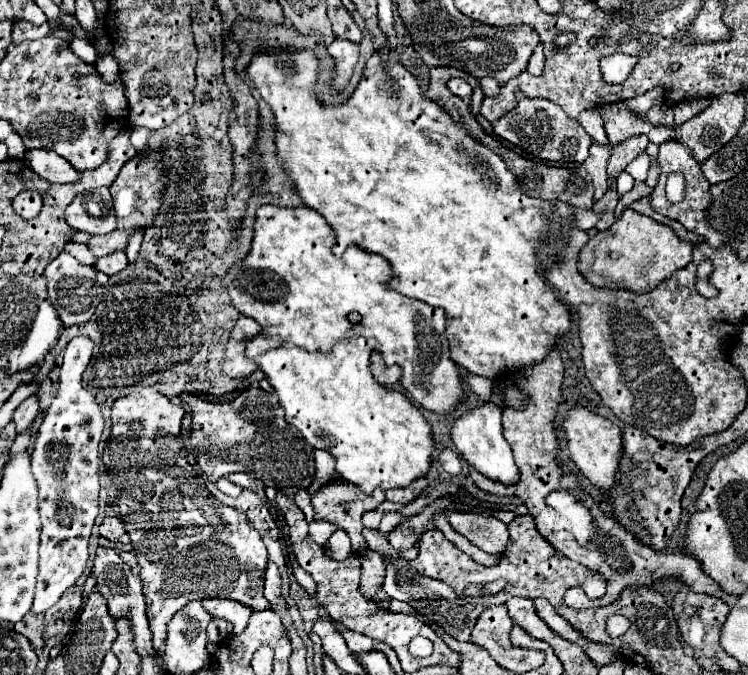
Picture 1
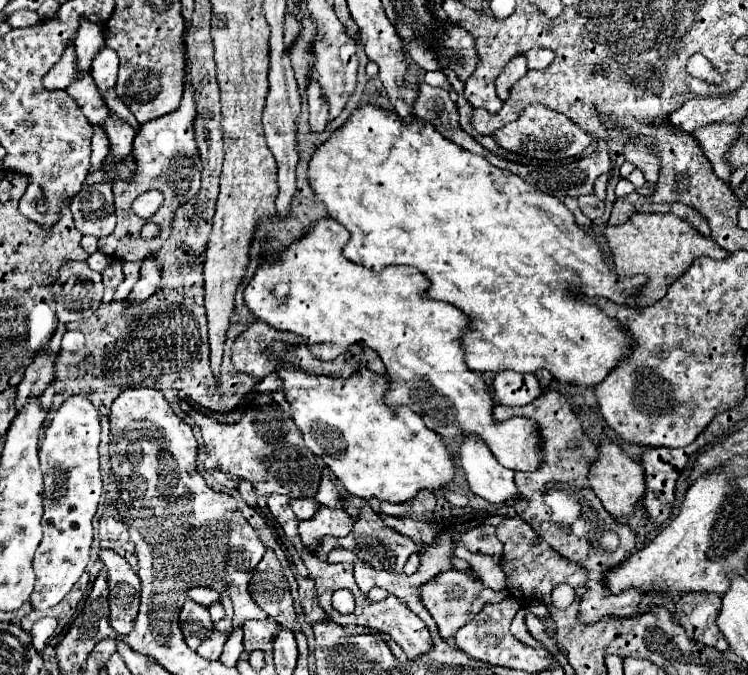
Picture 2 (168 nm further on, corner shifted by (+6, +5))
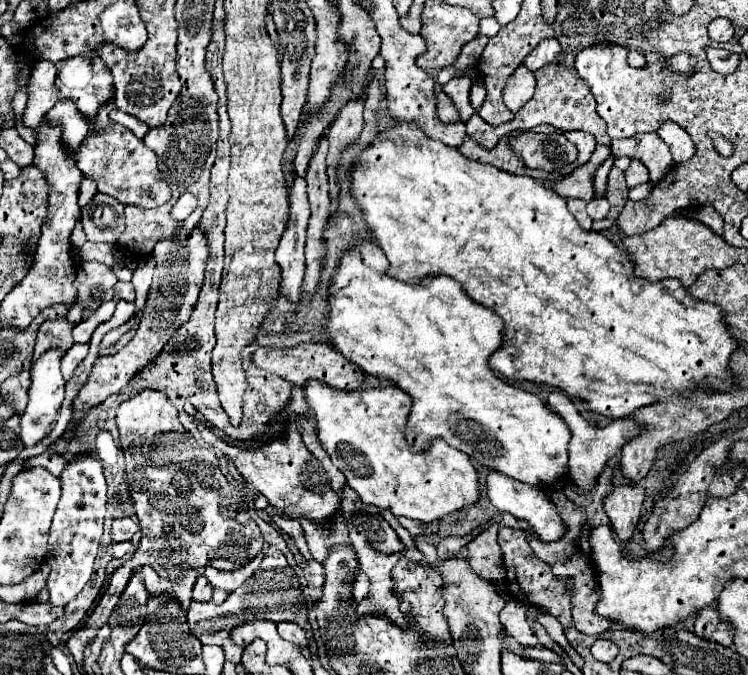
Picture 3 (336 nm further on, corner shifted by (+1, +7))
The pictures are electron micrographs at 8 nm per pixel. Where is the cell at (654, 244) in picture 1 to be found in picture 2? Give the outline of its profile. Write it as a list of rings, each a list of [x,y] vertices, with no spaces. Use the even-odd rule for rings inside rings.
[[[634,213],[626,223],[616,225],[616,227],[606,227],[604,237],[612,251],[614,269],[620,277],[630,277],[630,275],[638,275],[638,273],[646,275],[648,281],[634,295],[636,305],[640,305],[640,307],[652,305],[660,297],[664,297],[668,285],[672,281],[676,281],[696,257],[708,255],[712,259],[722,259],[728,255],[728,251],[718,247],[712,239],[700,235],[690,223],[682,221],[680,217],[676,217],[672,213],[666,213],[666,215]]]

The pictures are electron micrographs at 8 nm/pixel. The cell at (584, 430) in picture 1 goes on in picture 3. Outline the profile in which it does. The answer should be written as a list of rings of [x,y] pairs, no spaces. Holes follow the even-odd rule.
[[[617,485],[605,497],[605,511],[611,519],[611,529],[619,541],[629,541],[635,533],[635,527],[641,517],[641,505],[645,499],[645,491],[641,487]]]

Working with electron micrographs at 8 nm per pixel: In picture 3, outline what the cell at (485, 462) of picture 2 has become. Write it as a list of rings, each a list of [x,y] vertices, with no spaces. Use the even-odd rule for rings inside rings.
[[[489,471],[487,475],[487,495],[489,495],[489,501],[503,513],[511,513],[515,519],[519,521],[527,521],[531,533],[543,541],[543,543],[551,543],[551,541],[557,541],[563,537],[563,533],[567,531],[565,529],[565,523],[561,521],[561,515],[557,511],[557,505],[553,499],[549,499],[549,495],[541,489],[541,487],[531,487],[531,485],[525,485],[521,481],[513,481],[511,477],[503,477],[501,473],[493,473]]]

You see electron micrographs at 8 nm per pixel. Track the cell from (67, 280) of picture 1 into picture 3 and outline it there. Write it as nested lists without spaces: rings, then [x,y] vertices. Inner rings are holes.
[[[85,263],[77,275],[77,303],[95,311],[103,301],[113,299],[113,287],[117,283],[115,273],[103,263]]]

